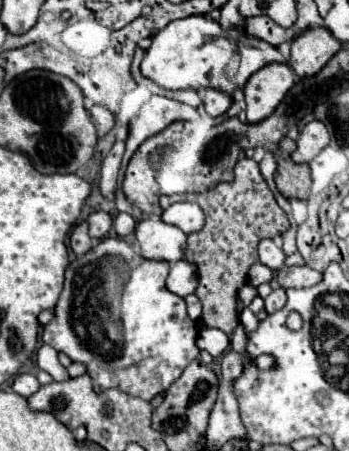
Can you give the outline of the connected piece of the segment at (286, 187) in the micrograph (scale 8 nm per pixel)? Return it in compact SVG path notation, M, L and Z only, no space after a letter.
M278 145L274 149L274 155L276 155L276 163L278 163L278 169L274 175L278 191L286 199L308 199L310 185L312 185L310 167L294 163L284 145L282 147Z

